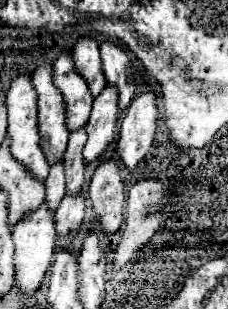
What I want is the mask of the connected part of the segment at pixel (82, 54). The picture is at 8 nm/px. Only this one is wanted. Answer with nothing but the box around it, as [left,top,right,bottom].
[74,37,106,95]

